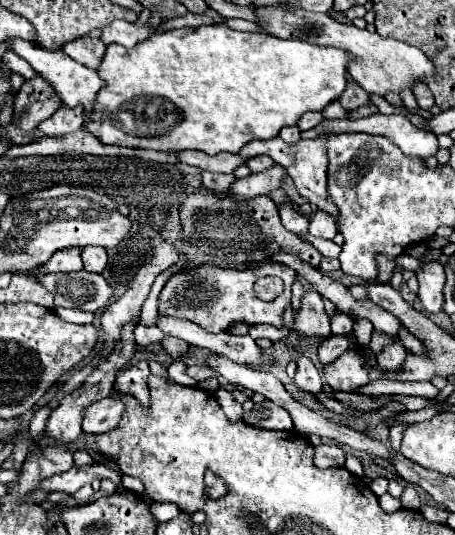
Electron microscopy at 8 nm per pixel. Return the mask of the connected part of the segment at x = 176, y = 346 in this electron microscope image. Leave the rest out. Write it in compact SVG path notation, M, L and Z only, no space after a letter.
M166 336L164 340L162 340L162 346L166 348L166 352L168 354L172 354L176 360L180 358L180 354L182 352L186 352L188 350L188 344L184 344L182 340L178 340L178 338L174 338L174 336Z

